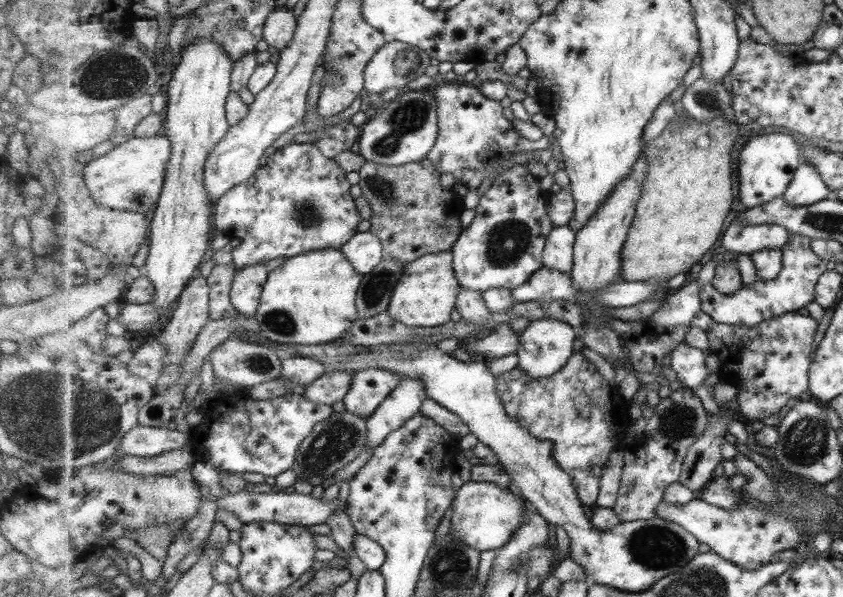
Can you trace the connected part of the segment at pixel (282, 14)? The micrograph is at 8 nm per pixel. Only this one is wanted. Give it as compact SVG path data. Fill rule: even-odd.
M278 8L267 17L264 40L281 53L295 37L299 17L287 8Z

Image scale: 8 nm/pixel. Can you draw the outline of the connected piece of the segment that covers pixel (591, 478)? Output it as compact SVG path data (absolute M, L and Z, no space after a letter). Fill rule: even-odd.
M581 352L575 353L557 374L547 378L533 378L518 365L497 378L498 393L509 416L527 427L535 438L553 444L554 456L559 466L571 475L581 503L593 508L599 498L605 464L617 442L625 440L627 429L633 423L628 416L631 402Z

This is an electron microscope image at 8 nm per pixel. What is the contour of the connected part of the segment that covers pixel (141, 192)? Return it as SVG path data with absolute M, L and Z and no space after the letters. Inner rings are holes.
M166 134L149 138L133 137L105 155L89 160L79 171L92 200L97 204L117 210L145 213L151 208L155 210L162 196L171 151L171 141Z

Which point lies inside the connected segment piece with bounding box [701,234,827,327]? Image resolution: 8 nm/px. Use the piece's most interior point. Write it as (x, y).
(795, 287)

